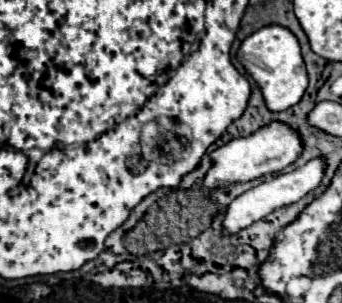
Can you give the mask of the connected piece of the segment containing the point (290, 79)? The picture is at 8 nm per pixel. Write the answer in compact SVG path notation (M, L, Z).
M264 26L258 32L254 32L252 36L248 36L240 50L238 50L238 58L244 64L244 68L250 72L250 76L256 80L256 84L260 86L266 106L272 112L280 112L280 110L288 110L290 106L298 104L308 88L308 72L302 60L302 52L300 52L300 42L298 38L284 26Z

